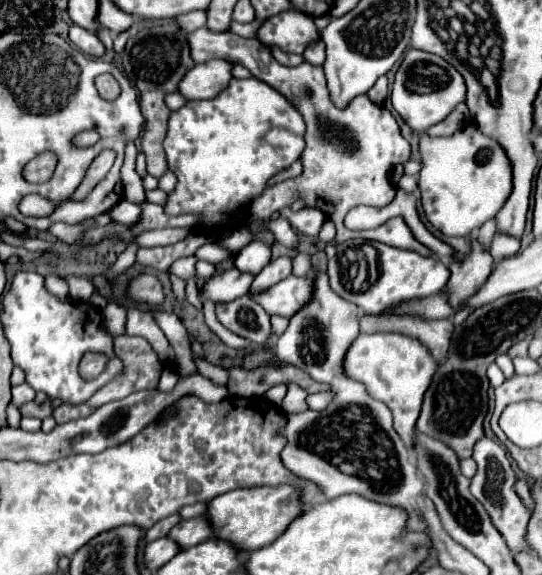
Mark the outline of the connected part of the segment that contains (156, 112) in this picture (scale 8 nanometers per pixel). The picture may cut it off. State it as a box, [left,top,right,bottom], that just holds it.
[122,20,194,178]

